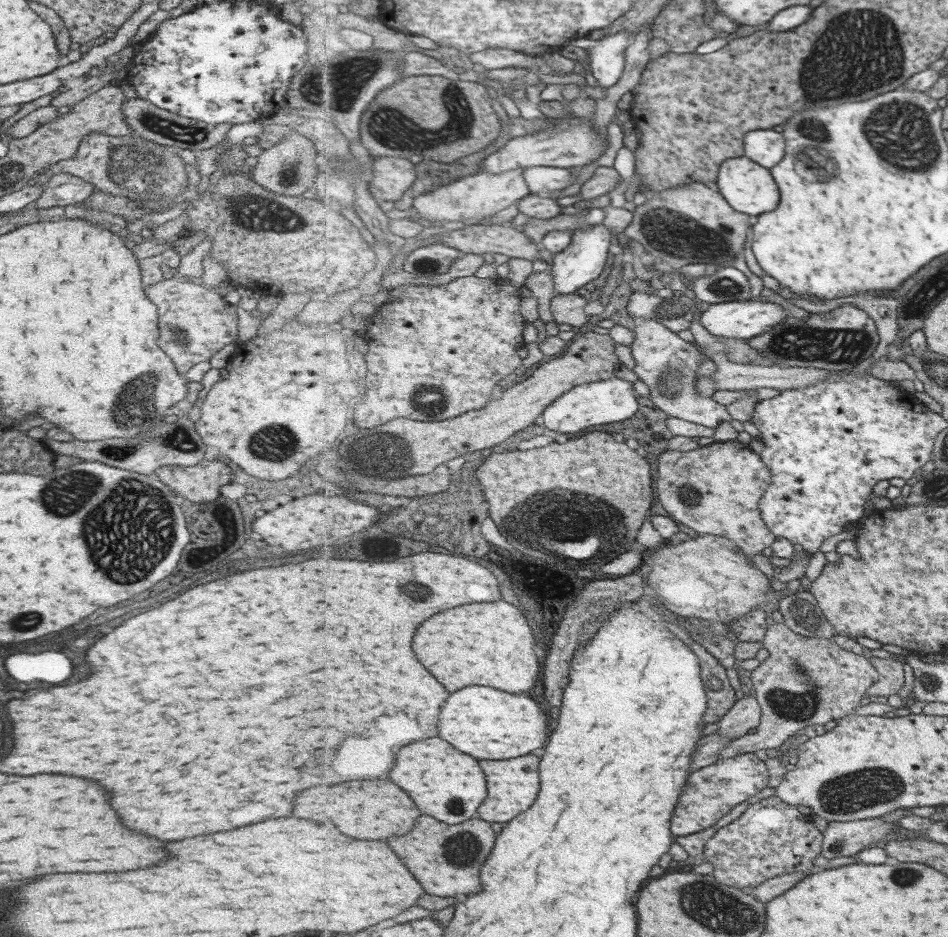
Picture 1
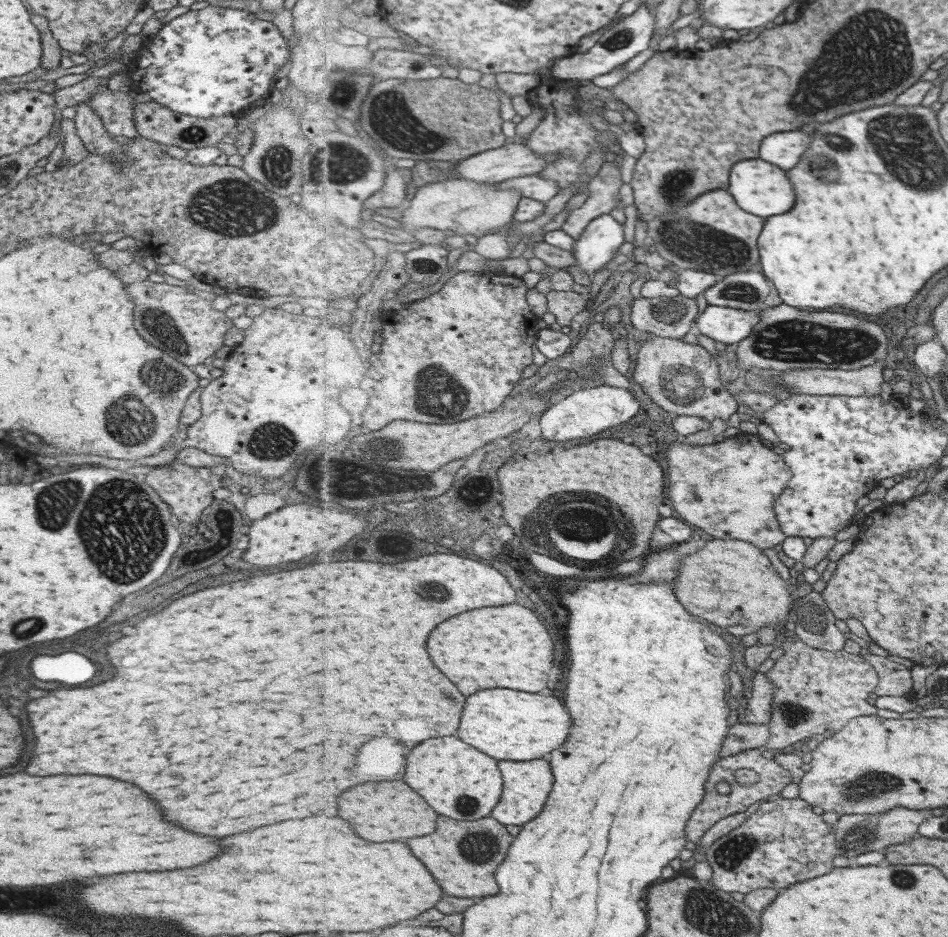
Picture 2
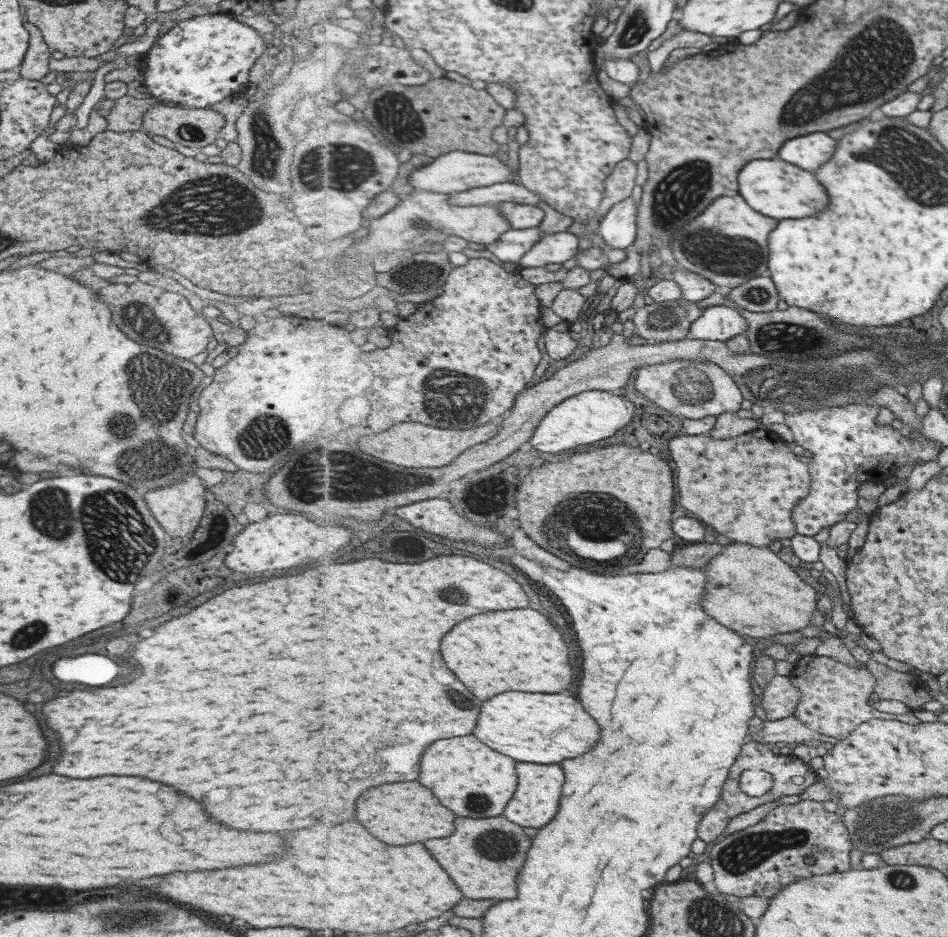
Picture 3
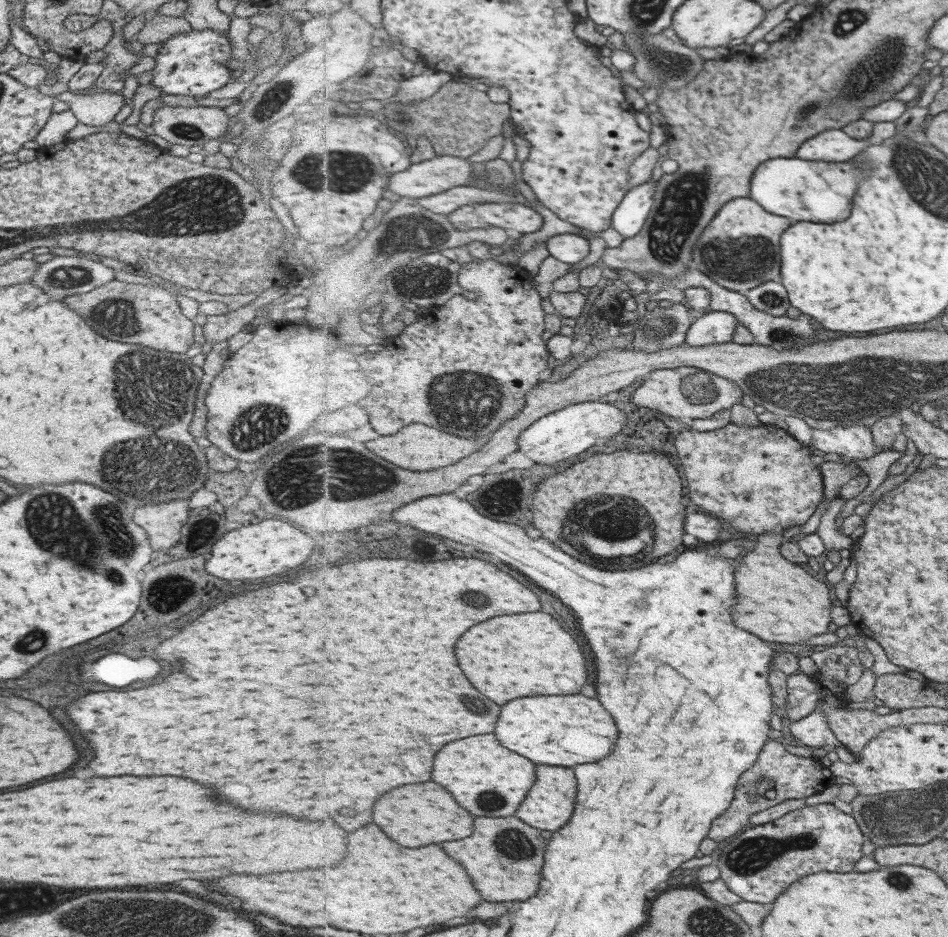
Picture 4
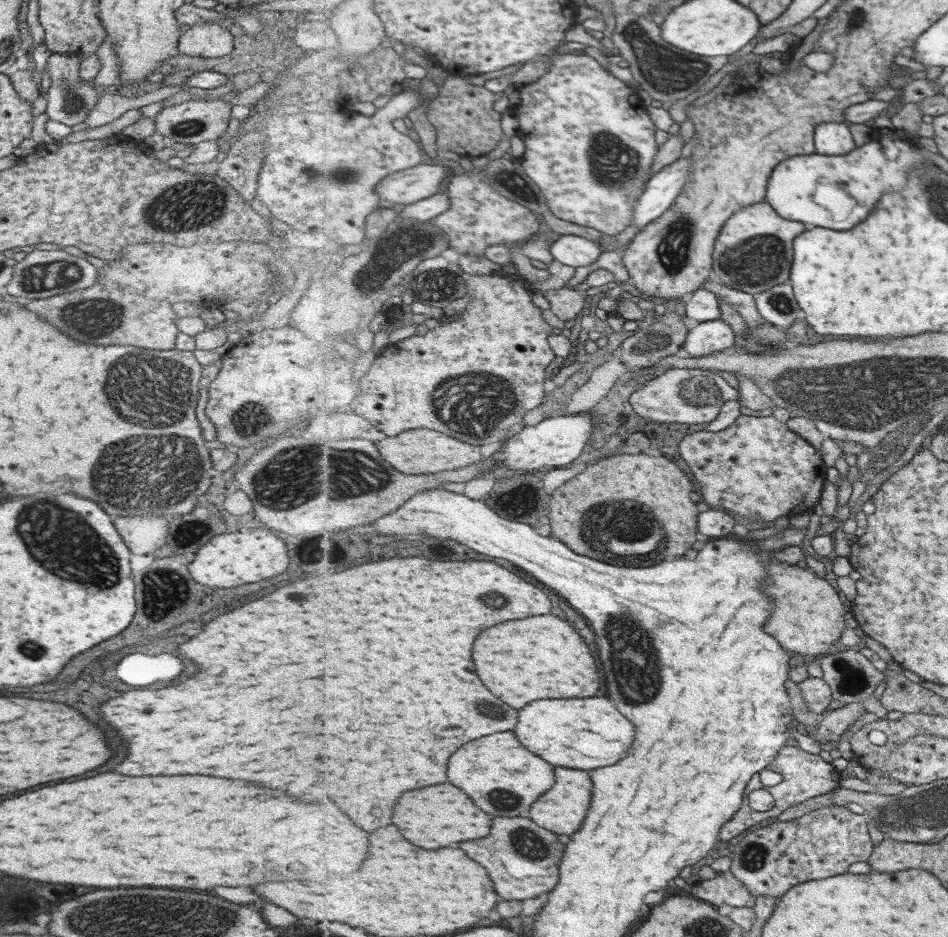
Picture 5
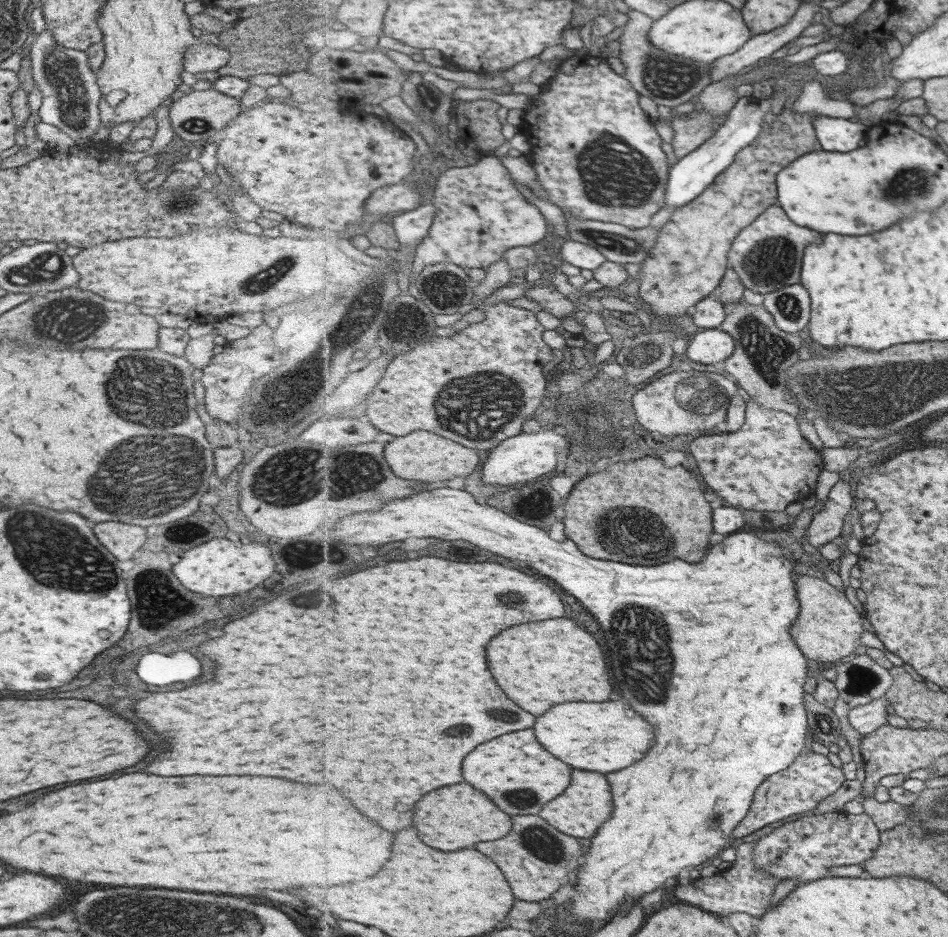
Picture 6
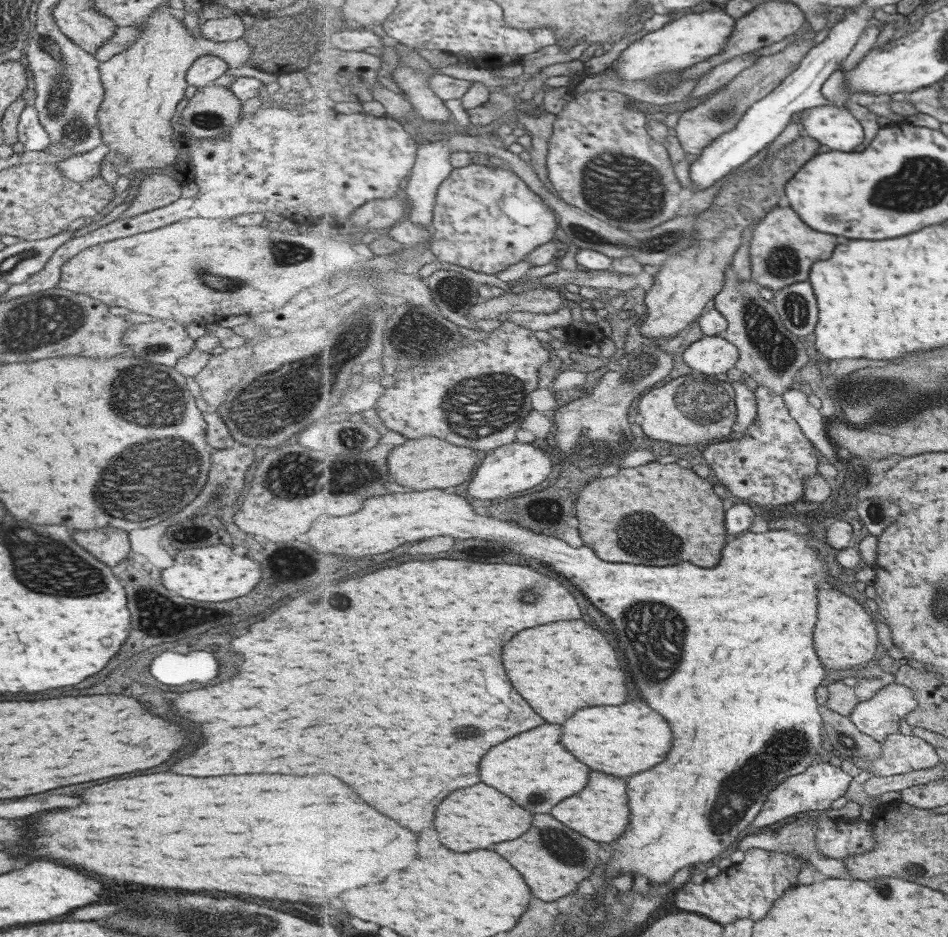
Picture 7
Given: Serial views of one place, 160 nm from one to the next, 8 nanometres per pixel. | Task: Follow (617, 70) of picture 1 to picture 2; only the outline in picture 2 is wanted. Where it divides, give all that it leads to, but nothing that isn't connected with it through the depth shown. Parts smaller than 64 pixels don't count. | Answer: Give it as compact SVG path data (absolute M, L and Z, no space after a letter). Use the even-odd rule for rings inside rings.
M642 2L634 13L621 17L620 21L600 36L586 52L575 53L557 62L550 72L550 76L564 81L575 81L576 79L593 81L598 76L609 74L615 69L622 69L632 58L650 48L649 42L655 33L655 19L655 10L651 10Z

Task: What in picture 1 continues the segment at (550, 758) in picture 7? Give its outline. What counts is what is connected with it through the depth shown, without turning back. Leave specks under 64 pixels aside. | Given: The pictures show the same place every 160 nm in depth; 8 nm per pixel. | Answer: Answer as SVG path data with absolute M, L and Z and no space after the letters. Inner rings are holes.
M443 738L421 740L405 746L397 756L391 780L405 788L425 814L431 814L441 823L449 825L462 824L479 816L479 808L489 794L487 775L481 770L479 760L457 750Z

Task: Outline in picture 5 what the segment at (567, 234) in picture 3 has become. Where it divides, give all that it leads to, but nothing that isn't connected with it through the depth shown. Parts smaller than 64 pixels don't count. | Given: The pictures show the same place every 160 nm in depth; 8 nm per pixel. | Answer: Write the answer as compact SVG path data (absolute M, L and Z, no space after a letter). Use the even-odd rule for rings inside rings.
M561 235L551 247L550 252L555 260L579 268L591 266L601 256L598 243L575 235Z

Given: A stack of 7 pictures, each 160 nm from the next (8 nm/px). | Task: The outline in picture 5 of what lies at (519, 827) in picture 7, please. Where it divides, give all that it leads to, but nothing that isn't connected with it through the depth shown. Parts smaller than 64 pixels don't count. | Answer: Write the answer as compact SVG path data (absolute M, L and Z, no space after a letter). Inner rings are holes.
M439 784L401 796L393 822L401 828L407 840L413 840L413 844L423 848L443 848L489 836L493 816L483 812L465 792L461 792L461 788L453 784Z

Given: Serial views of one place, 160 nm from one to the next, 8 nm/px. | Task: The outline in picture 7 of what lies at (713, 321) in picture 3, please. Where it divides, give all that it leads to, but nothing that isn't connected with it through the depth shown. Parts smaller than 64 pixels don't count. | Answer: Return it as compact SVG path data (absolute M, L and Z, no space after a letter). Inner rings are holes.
M703 336L683 353L684 362L693 371L712 376L727 374L736 368L739 356L739 348L721 336Z

